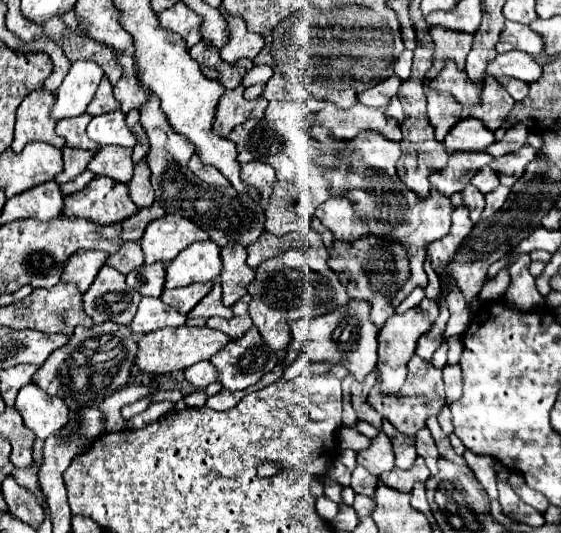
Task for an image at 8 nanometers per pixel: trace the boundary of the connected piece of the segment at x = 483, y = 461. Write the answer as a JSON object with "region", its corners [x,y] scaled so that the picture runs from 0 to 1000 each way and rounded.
{"region":[[[841,846],[827,850],[827,861],[834,865],[834,876],[841,880],[841,887],[848,891],[848,899],[863,910],[863,917],[870,921],[873,936],[888,932],[888,917],[884,917],[884,884],[881,884],[881,857],[873,854],[852,854]]]}

